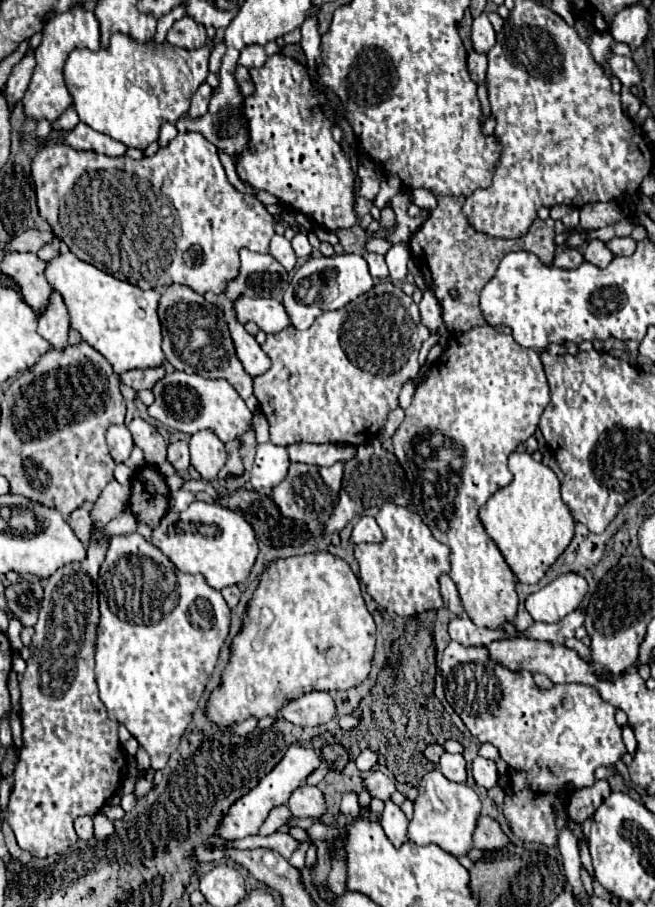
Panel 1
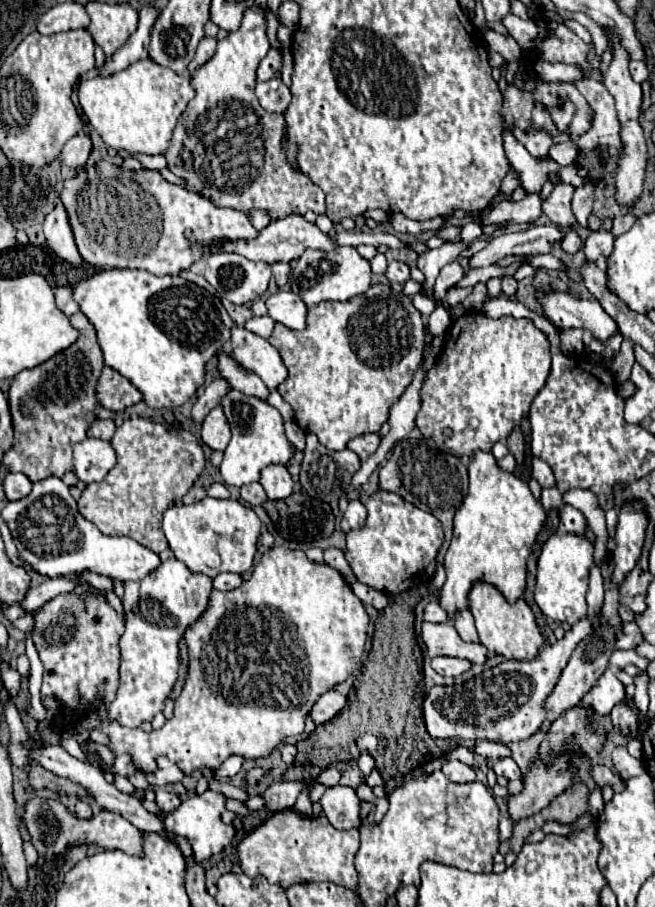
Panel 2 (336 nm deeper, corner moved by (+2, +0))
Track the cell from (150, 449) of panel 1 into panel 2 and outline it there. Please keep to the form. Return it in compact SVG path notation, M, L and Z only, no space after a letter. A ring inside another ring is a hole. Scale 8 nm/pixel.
M95 420L89 430L87 430L87 436L91 438L101 438L101 440L109 440L113 436L113 430L115 430L115 422L113 420Z

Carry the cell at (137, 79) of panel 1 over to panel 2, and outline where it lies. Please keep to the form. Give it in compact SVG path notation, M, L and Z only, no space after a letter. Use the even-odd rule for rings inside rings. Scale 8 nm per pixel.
M151 58L135 62L113 76L85 80L77 94L83 112L103 142L113 150L127 150L129 154L165 154L179 116L195 96L189 76L173 74L173 70L157 66Z

